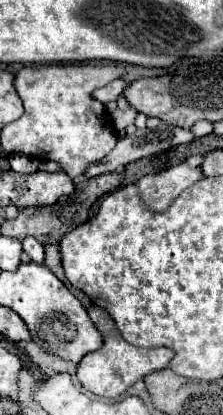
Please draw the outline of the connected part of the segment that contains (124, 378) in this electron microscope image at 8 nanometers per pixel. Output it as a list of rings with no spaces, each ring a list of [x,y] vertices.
[[[92,305],[92,307],[88,309],[88,315],[90,315],[92,323],[96,325],[96,329],[102,333],[104,345],[102,345],[98,351],[94,351],[94,353],[84,355],[82,361],[78,363],[78,373],[76,373],[76,377],[78,377],[80,385],[82,385],[86,391],[90,391],[90,393],[94,393],[94,395],[98,395],[98,397],[104,397],[104,399],[116,399],[116,397],[120,397],[126,389],[130,389],[138,379],[146,377],[146,375],[152,373],[152,371],[166,369],[168,363],[172,361],[172,357],[174,357],[174,351],[172,351],[172,349],[166,349],[166,347],[140,349],[140,347],[134,347],[134,345],[126,343],[124,337],[120,335],[120,331],[116,329],[112,317],[110,317],[104,309]]]

